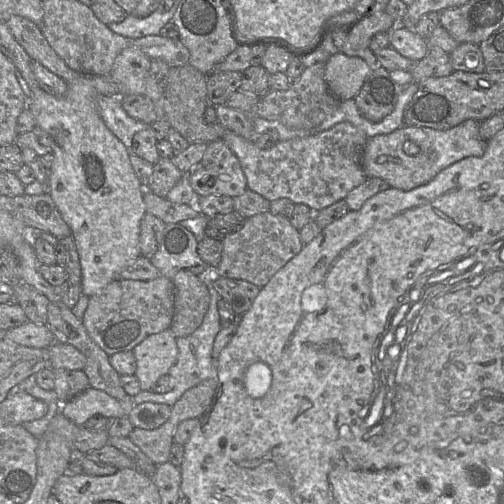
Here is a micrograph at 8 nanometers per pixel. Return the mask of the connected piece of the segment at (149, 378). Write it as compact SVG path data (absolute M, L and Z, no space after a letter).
M170 329L146 337L132 351L137 364L135 376L143 391L152 390L161 376L169 374L178 356L177 341Z

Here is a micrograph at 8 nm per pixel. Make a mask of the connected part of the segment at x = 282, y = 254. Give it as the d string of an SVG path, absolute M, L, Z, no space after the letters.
M270 211L246 218L243 224L223 240L222 259L212 275L245 280L263 288L291 259L298 255L303 243L299 230L287 217L273 215Z

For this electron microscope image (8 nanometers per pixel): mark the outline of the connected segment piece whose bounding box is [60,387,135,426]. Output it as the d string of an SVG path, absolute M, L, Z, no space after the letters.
M92 387L60 405L60 412L77 426L82 426L90 417L101 414L106 418L129 416L135 405L126 405L103 390Z

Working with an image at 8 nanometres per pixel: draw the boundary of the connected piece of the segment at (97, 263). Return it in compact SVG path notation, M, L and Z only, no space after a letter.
M84 75L78 77L73 82L68 82L68 90L63 96L57 97L48 94L41 88L30 90L30 96L27 100L27 107L30 109L37 121L37 126L45 131L52 141L52 154L54 156L53 164L48 170L47 190L53 199L61 217L67 223L71 230L71 235L75 241L79 254L81 273L82 273L82 294L91 297L101 293L112 281L118 279L119 274L138 257L141 256L140 251L140 225L141 220L146 212L146 206L143 200L144 187L141 185L129 160L129 150L124 144L107 128L96 106L96 96L99 94L93 86L93 76L99 75Z

